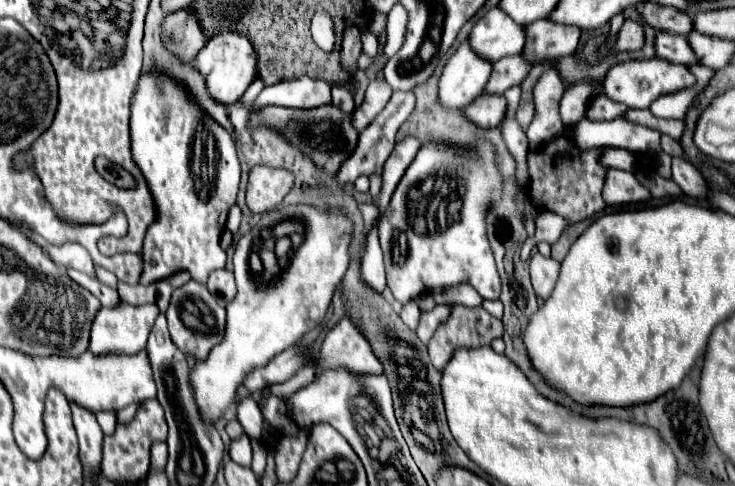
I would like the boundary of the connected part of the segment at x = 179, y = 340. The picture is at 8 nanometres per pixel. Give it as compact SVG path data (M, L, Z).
M189 280L181 288L175 288L175 292L171 294L171 304L167 308L167 322L175 344L183 352L189 352L197 360L201 360L215 344L219 344L219 338L223 338L225 308L217 304L217 300L211 296L205 284L199 284L197 280Z

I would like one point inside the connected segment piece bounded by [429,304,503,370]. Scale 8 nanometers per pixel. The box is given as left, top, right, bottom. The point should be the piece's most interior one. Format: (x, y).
(467, 327)

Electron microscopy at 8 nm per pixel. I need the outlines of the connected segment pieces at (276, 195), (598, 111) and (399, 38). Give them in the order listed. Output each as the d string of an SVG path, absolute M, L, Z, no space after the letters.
M255 166L249 174L247 206L251 212L267 212L279 204L291 190L293 176L287 170L273 170L267 166Z
M595 96L595 98L591 100L591 104L589 104L585 116L587 116L589 120L607 120L607 118L611 118L609 110L615 110L615 118L619 118L619 116L625 114L627 108L623 108L623 104L615 104L615 102L611 102L611 100L607 100L607 96Z
M395 4L391 12L387 14L387 26L389 26L389 38L385 44L385 54L393 56L399 50L399 44L403 44L403 28L407 22L407 12L401 4Z

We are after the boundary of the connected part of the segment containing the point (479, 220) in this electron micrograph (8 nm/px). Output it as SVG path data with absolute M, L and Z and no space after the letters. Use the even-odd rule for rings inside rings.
M431 140L425 144L407 172L403 174L397 190L393 192L391 204L379 222L379 240L385 256L387 286L395 300L401 304L413 296L429 290L441 290L461 282L471 284L483 298L499 298L499 274L495 268L493 252L487 240L487 216L495 204L503 198L503 174L499 170L499 152L491 140L475 140L471 148L453 148L445 140Z

